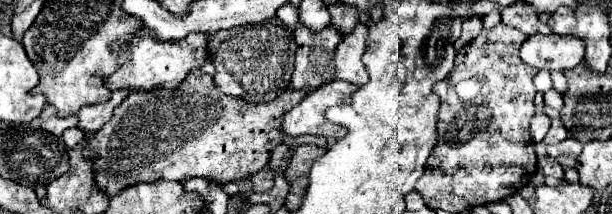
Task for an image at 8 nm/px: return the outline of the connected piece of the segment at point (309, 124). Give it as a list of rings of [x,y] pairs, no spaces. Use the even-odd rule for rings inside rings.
[[[331,81],[329,85],[323,85],[315,89],[313,93],[305,95],[305,99],[295,105],[285,117],[283,117],[283,133],[287,137],[299,137],[299,135],[321,135],[327,139],[339,139],[343,137],[345,129],[329,123],[325,119],[325,111],[333,105],[349,103],[349,97],[357,85],[351,85],[347,81]]]

